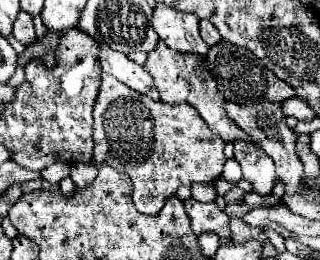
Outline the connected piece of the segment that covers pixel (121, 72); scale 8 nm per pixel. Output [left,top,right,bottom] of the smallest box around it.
[101,43,159,99]

